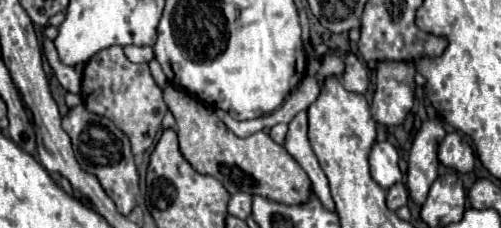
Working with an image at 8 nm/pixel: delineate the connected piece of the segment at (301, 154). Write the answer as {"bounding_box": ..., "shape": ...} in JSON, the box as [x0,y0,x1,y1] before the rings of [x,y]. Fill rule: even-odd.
{"bounding_box":[284,111,334,209],"shape":[[[300,111],[288,125],[288,135],[286,135],[286,143],[284,149],[298,161],[298,165],[306,171],[306,175],[312,181],[312,187],[316,191],[316,195],[320,197],[322,205],[328,209],[334,209],[334,201],[330,197],[330,189],[328,189],[328,179],[324,175],[324,171],[318,165],[318,159],[308,143],[308,115],[306,111]]]}

